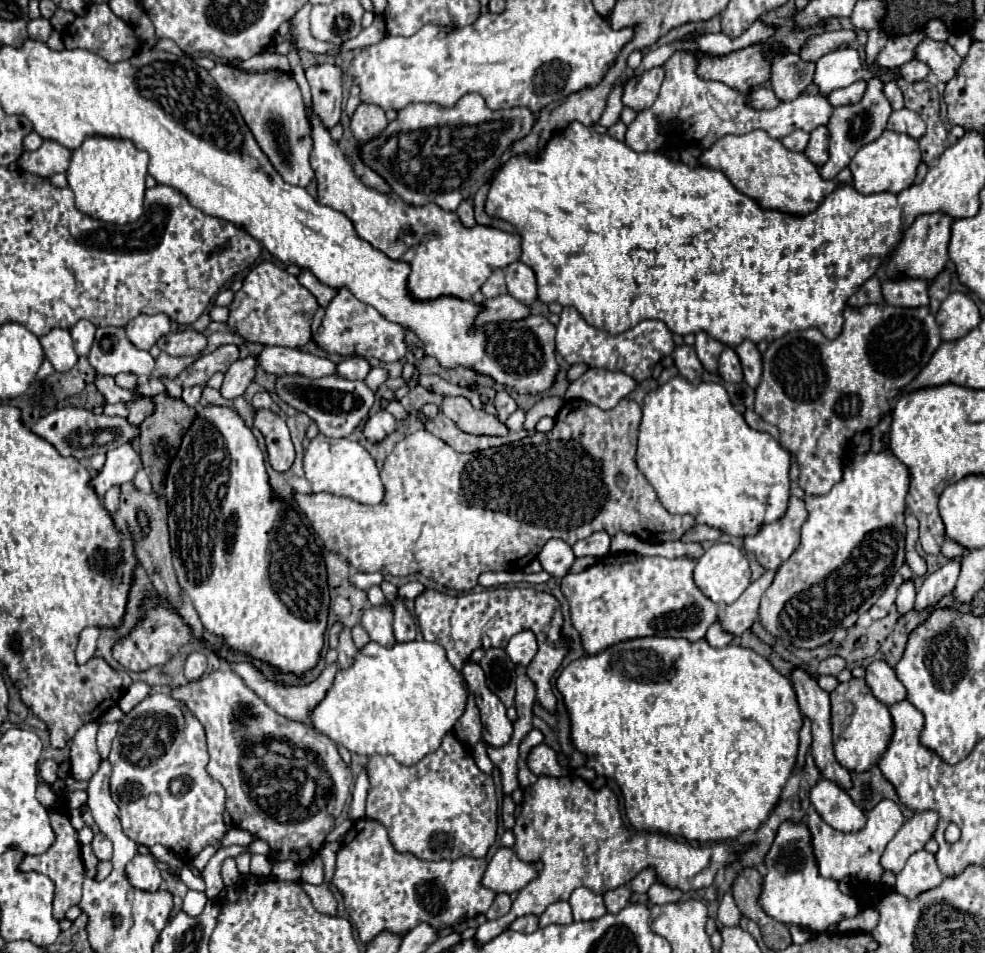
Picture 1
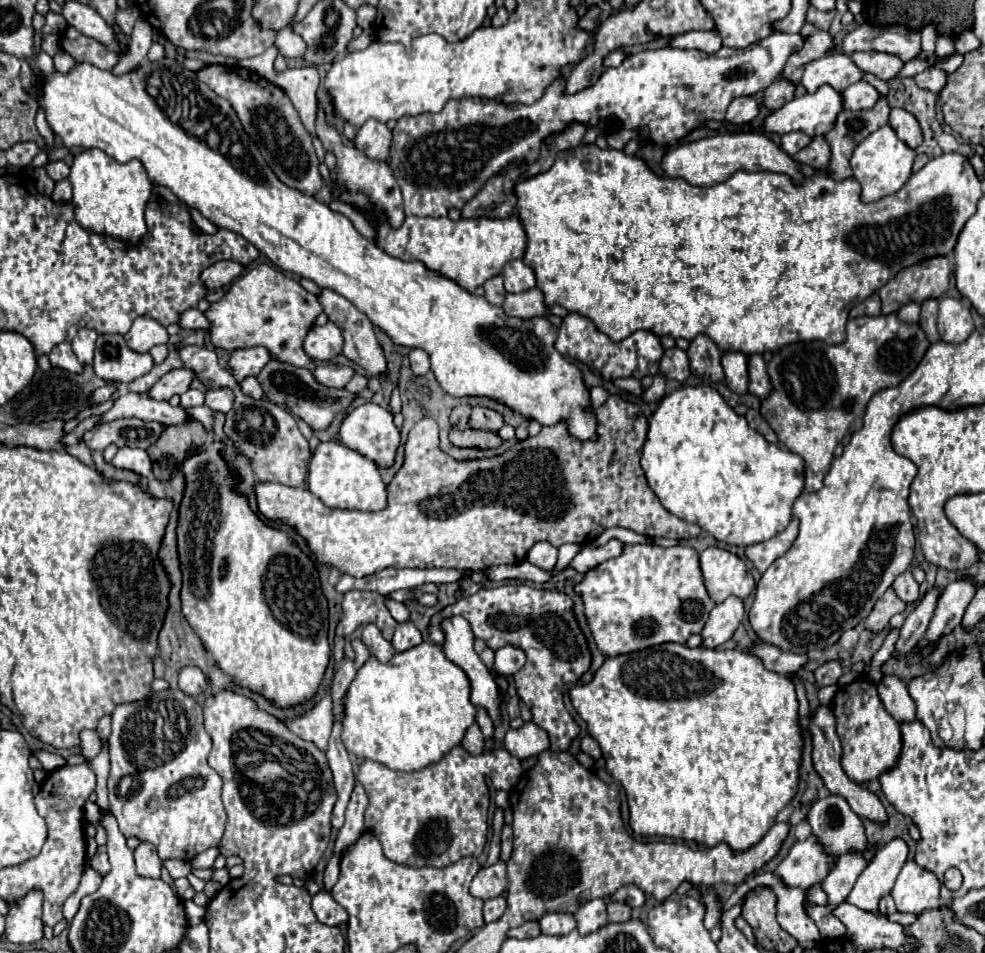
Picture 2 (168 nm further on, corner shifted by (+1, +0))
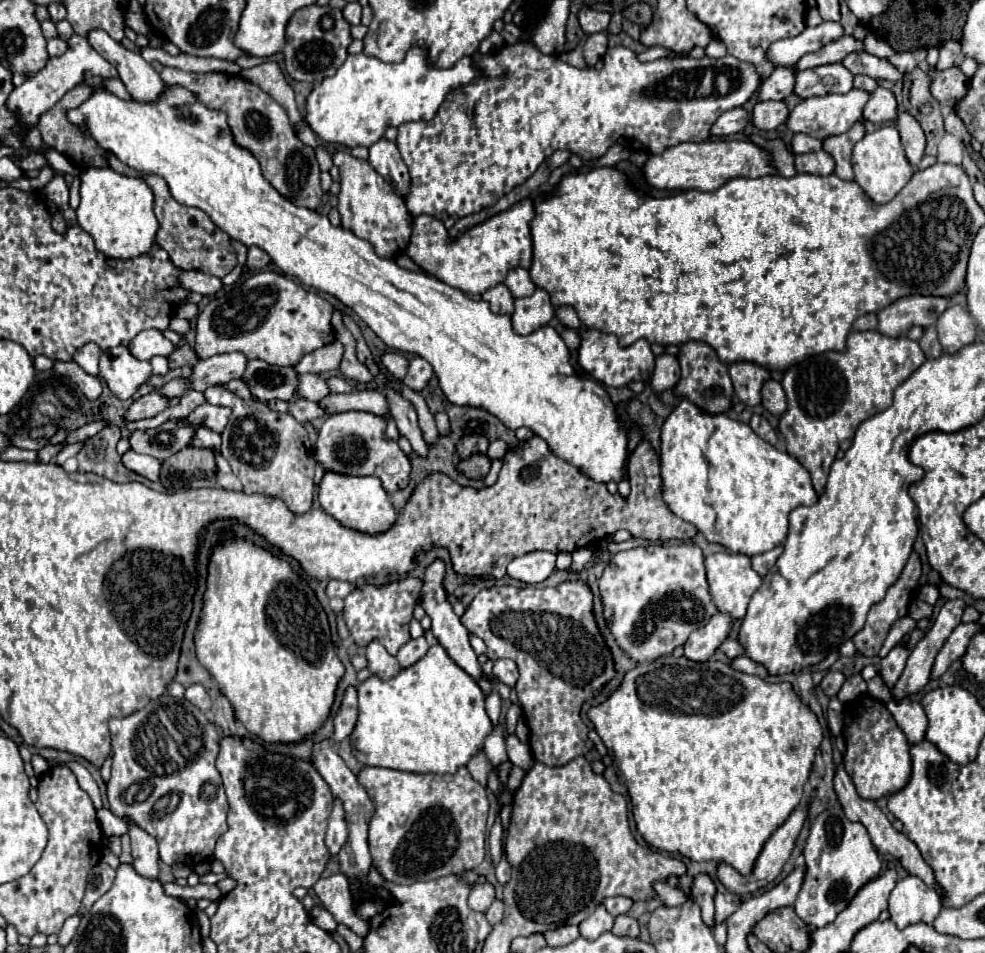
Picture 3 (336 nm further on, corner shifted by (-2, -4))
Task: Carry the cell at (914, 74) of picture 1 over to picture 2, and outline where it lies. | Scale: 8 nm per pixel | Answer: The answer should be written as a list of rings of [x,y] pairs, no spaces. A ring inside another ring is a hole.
[[[933,66],[933,68],[917,74],[915,82],[917,82],[919,88],[925,88],[925,90],[931,90],[931,92],[939,94],[941,88],[945,88],[945,84],[947,84],[947,72],[937,68],[937,66]]]

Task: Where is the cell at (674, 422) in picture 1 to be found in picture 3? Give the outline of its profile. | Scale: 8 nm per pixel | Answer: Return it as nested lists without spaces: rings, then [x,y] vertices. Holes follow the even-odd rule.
[[[682,400],[666,418],[660,440],[664,502],[676,516],[694,524],[706,540],[722,544],[732,552],[756,556],[784,544],[788,536],[788,514],[802,504],[814,504],[818,500],[810,472],[794,456],[776,450],[772,444],[756,436],[748,424],[740,424],[728,414],[708,414],[694,402]]]

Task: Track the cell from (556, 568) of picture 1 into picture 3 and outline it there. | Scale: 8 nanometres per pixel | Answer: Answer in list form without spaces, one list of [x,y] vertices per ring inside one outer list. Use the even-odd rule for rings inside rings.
[[[546,550],[528,552],[508,564],[508,576],[526,584],[544,582],[556,570],[556,554]]]

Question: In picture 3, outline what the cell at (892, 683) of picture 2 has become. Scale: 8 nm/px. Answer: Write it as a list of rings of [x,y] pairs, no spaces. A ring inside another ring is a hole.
[[[892,698],[886,706],[894,716],[896,724],[900,726],[900,730],[906,734],[910,744],[918,744],[920,740],[924,740],[928,720],[920,702],[912,702],[910,698],[902,698],[902,700]]]

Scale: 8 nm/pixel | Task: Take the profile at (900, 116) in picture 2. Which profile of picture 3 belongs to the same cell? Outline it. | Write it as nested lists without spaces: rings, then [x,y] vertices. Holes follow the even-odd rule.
[[[900,112],[896,118],[896,128],[900,132],[908,162],[912,166],[918,166],[918,162],[924,156],[924,146],[926,146],[926,138],[920,124],[916,124],[916,118],[908,116],[908,112]]]

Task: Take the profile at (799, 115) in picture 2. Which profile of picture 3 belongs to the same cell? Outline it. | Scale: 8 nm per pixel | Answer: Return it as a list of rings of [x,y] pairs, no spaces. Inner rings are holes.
[[[850,90],[846,94],[826,94],[820,98],[806,98],[802,100],[788,116],[788,130],[792,132],[802,132],[808,136],[814,136],[818,140],[824,140],[828,136],[836,136],[836,134],[844,134],[856,120],[862,118],[862,108],[868,100],[868,92],[860,92],[860,90]]]

